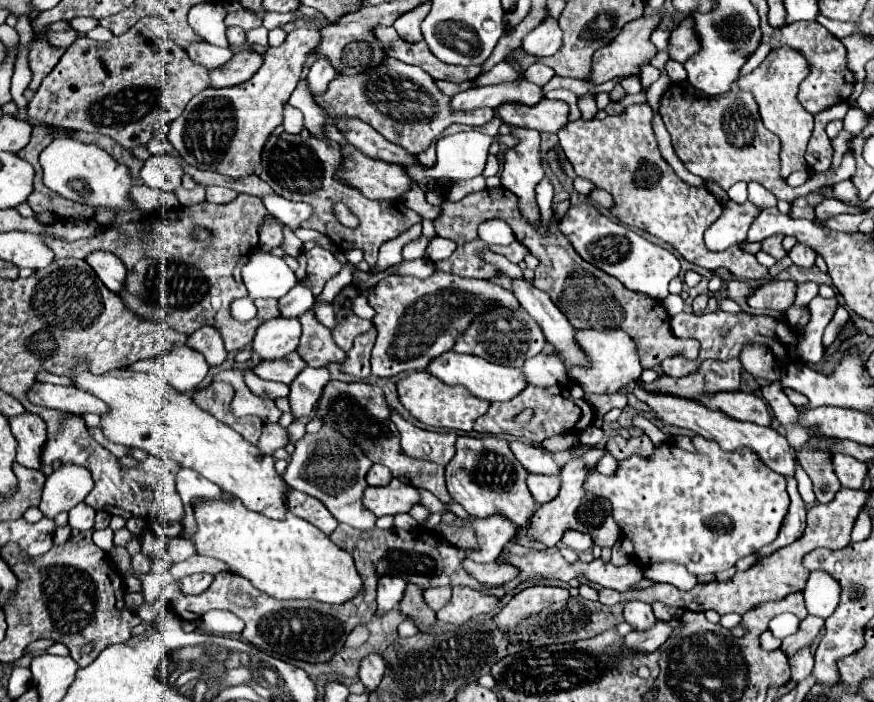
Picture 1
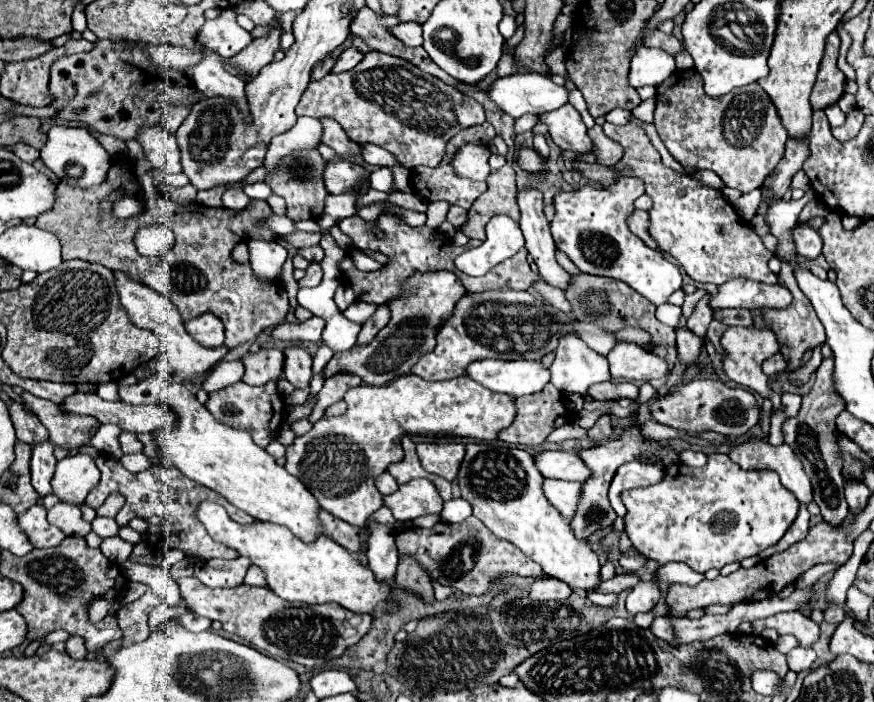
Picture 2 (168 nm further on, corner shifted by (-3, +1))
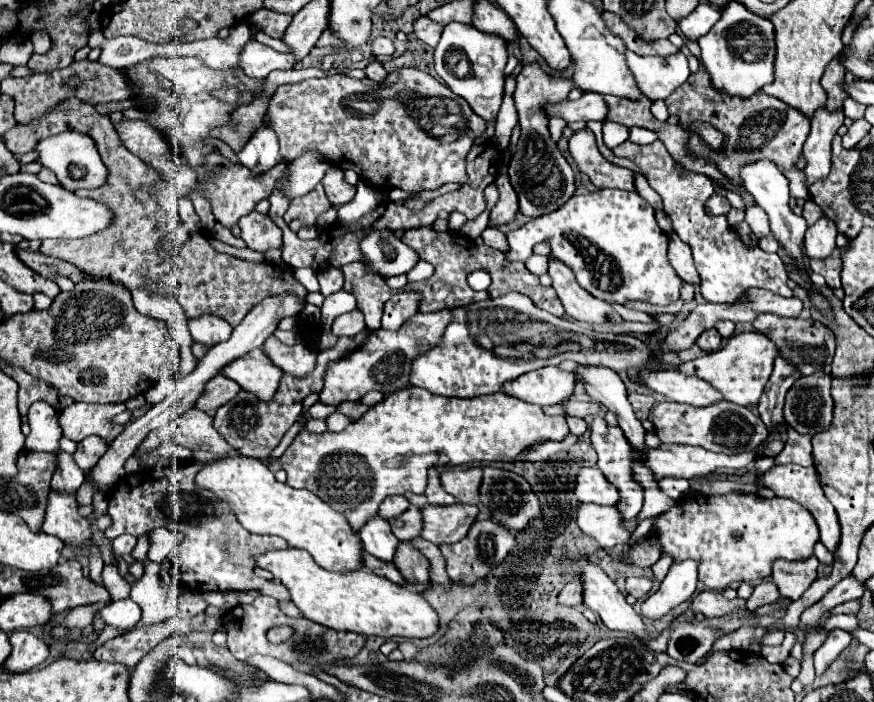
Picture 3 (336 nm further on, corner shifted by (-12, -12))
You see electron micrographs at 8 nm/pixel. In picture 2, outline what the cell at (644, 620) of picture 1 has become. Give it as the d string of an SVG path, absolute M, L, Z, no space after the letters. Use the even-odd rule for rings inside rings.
M639 582L635 588L631 588L627 596L627 610L631 614L639 612L651 612L655 602L659 600L659 584L657 582Z

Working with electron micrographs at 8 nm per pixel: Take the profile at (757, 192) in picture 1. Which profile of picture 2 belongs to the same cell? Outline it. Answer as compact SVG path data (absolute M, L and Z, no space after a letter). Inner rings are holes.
M753 190L749 194L743 194L741 198L735 200L735 208L739 210L739 214L745 218L745 220L751 220L759 208L759 202L761 202L761 192L759 190Z

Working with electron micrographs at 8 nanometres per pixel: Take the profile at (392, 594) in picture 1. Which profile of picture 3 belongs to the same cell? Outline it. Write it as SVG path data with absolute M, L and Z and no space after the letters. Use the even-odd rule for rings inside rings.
M376 515L376 517L368 519L368 523L364 523L358 533L360 533L360 539L364 543L364 549L370 555L384 559L384 561L392 561L400 541L390 531L390 523L386 519Z

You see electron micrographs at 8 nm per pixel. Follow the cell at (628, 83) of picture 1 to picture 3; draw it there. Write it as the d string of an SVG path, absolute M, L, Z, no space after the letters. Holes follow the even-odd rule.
M626 51L626 57L642 91L652 99L666 99L690 75L688 59L682 51L668 57L640 57Z

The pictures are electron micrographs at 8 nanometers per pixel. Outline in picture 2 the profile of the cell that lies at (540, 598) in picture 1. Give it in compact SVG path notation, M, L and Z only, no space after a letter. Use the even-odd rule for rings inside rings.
M541 578L531 584L529 600L531 602L547 602L547 600L567 600L571 596L571 588L555 578Z

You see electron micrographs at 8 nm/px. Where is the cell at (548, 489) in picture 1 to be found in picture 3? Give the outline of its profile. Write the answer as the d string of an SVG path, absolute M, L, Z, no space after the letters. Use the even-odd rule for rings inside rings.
M582 503L576 511L576 523L582 529L582 535L596 539L604 549L630 545L632 531L626 529L622 513L616 507Z

